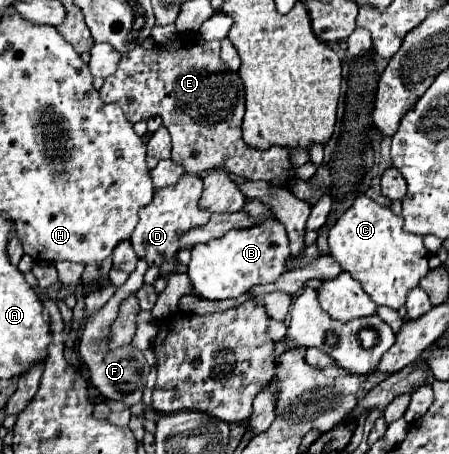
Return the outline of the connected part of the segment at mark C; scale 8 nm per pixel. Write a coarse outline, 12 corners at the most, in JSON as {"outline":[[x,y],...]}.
{"outline":[[369,197],[329,229],[329,253],[401,309],[427,275],[421,235]]}

